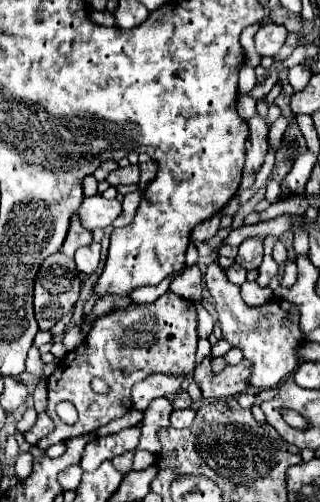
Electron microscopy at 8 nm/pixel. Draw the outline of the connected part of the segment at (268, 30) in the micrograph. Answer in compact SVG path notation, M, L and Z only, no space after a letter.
M263 24L255 34L255 46L261 58L275 58L281 46L285 44L287 30L275 24Z

